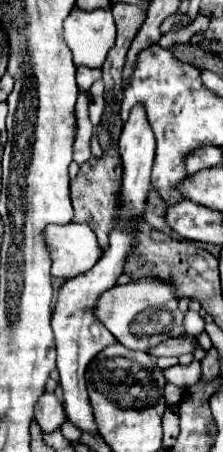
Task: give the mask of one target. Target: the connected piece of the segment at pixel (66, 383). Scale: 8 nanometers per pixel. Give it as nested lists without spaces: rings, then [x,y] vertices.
[[[136,107],[130,113],[130,119],[124,123],[122,135],[120,135],[120,155],[124,163],[124,175],[122,175],[122,187],[120,187],[120,205],[116,209],[116,227],[110,233],[110,247],[104,251],[100,261],[90,269],[90,273],[82,273],[80,277],[74,277],[72,281],[66,281],[58,293],[58,303],[52,315],[52,329],[56,335],[56,351],[58,351],[58,373],[60,373],[60,385],[64,391],[64,409],[68,415],[68,421],[72,421],[80,431],[98,435],[98,427],[94,421],[94,413],[90,407],[90,399],[86,393],[86,381],[84,371],[96,353],[100,349],[112,345],[114,335],[98,321],[94,315],[96,303],[100,295],[108,289],[112,289],[118,281],[118,277],[124,271],[124,263],[130,255],[130,251],[136,249],[136,231],[138,221],[144,221],[146,213],[146,199],[148,191],[152,187],[150,183],[150,171],[154,163],[154,137],[152,129],[148,125],[148,119],[144,117],[144,109]]]

